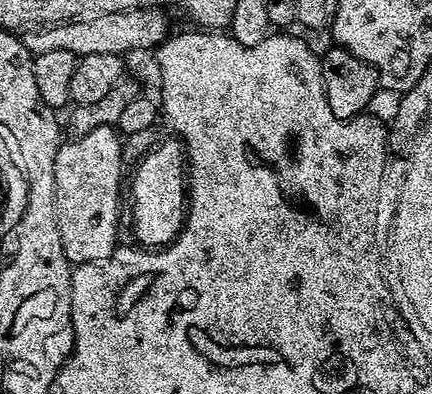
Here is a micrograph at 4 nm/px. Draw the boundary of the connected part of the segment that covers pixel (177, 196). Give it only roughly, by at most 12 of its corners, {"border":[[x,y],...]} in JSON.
{"border":[[165,138],[135,164],[132,231],[163,249],[186,218],[186,152]]}

